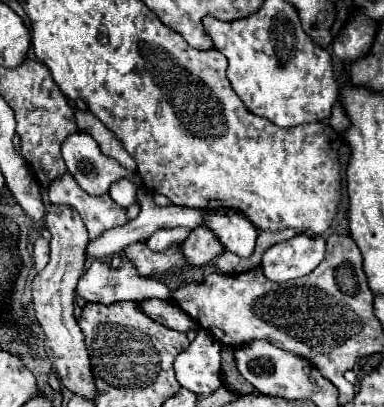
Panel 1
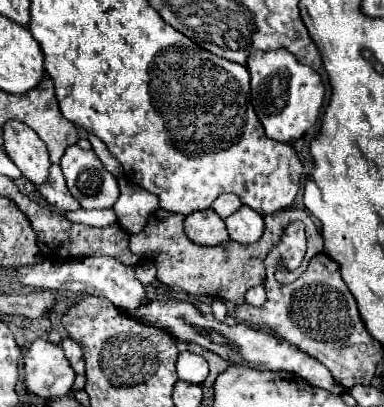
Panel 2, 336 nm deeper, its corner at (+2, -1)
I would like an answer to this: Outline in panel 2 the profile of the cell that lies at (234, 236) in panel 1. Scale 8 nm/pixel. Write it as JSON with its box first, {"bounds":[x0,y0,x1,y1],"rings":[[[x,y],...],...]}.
{"bounds":[225,206,265,244],"rings":[[[241,206],[225,222],[227,222],[229,238],[239,242],[239,244],[253,244],[253,242],[257,242],[261,238],[261,234],[263,234],[263,228],[265,228],[263,216],[257,214],[249,206]]]}

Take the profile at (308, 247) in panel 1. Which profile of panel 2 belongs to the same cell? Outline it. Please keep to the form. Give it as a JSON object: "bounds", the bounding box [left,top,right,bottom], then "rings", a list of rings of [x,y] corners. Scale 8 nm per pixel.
{"bounds":[245,286,265,306],"rings":[[[255,286],[245,294],[245,302],[251,306],[263,306],[265,304],[265,288],[263,286]]]}

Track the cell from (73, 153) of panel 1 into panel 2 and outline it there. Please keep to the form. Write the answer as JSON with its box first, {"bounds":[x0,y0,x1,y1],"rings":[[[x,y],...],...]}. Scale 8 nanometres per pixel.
{"bounds":[59,146,117,210],"rings":[[[69,146],[59,166],[65,174],[69,192],[77,198],[83,210],[111,208],[113,202],[117,202],[117,178],[103,168],[93,150]]]}

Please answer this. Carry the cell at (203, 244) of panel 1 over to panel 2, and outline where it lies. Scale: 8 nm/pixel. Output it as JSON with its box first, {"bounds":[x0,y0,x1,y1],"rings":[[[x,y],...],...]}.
{"bounds":[185,208,229,246],"rings":[[[213,208],[189,214],[185,218],[185,234],[189,240],[201,246],[217,246],[229,240],[225,220],[219,214],[215,214]]]}

